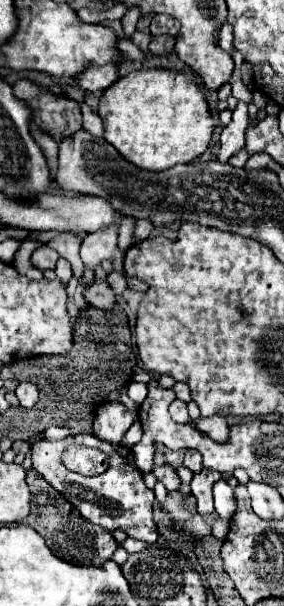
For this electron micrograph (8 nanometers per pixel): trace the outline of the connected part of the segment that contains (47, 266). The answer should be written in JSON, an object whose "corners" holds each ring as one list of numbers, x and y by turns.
{"corners":[[39,246,35,252,33,252,33,264,39,268,39,270,53,270,55,268,55,262,57,262,59,254,49,248,49,246]]}

